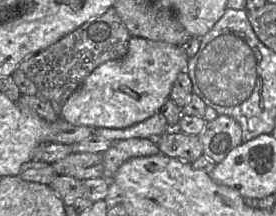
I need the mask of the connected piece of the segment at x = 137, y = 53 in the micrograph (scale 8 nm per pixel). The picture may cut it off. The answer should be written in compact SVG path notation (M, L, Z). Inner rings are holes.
M132 36L124 57L101 64L85 78L63 106L61 118L73 125L83 125L93 129L122 129L142 122L160 112L162 105L169 99L177 75L183 71L188 74L188 60L189 57L179 46Z

